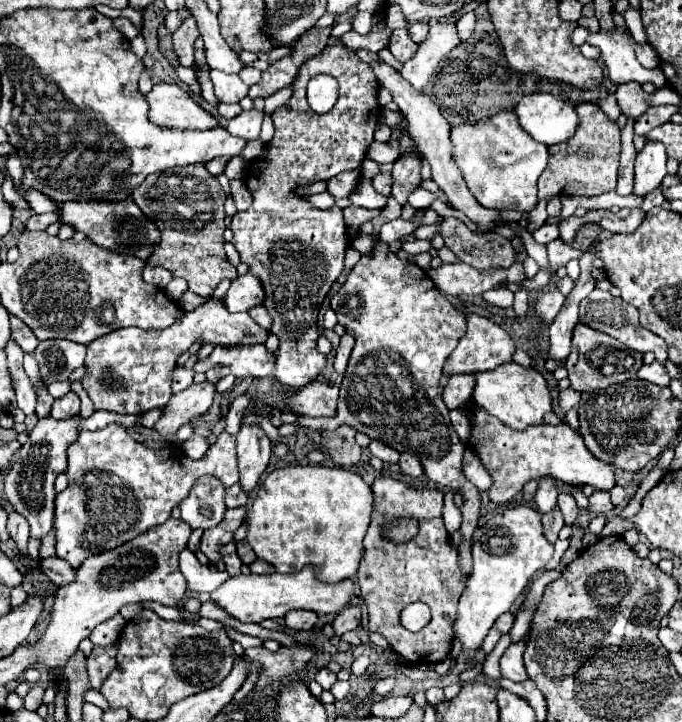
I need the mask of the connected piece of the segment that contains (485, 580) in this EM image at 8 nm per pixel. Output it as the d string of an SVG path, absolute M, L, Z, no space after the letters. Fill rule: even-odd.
M529 505L509 507L491 519L487 519L471 539L473 571L467 579L467 587L459 599L459 611L455 619L455 637L463 641L463 649L469 657L481 647L487 631L501 613L507 613L515 599L525 591L527 583L541 571L553 557L553 545L543 537L541 515Z

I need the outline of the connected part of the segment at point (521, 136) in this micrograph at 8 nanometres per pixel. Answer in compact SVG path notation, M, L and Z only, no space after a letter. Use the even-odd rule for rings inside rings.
M501 111L475 125L457 125L451 131L451 141L463 179L483 207L531 211L537 205L537 179L547 165L547 145L535 143L519 127L513 111Z

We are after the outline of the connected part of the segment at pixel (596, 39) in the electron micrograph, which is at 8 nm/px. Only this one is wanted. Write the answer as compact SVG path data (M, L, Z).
M615 27L615 33L591 33L586 40L589 45L597 45L601 49L601 59L607 65L607 73L609 79L617 85L627 83L627 81L637 81L637 83L647 83L651 81L657 87L665 85L665 75L661 71L653 71L653 69L645 69L643 65L639 65L639 61L635 59L633 47L627 39L627 35Z

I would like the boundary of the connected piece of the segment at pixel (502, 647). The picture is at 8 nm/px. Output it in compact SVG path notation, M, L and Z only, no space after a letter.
M508 633L501 637L493 651L489 653L489 657L485 659L485 663L483 663L483 673L485 673L489 679L495 679L495 681L497 681L497 679L501 677L499 661L510 644L511 636Z

